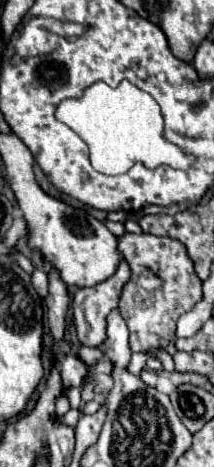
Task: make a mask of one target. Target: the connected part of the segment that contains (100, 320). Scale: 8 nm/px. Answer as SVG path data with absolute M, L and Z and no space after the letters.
M120 261L116 273L106 281L78 289L72 307L74 307L74 327L78 341L84 347L100 347L106 339L106 317L118 305L122 285L130 277L130 267L126 261Z

